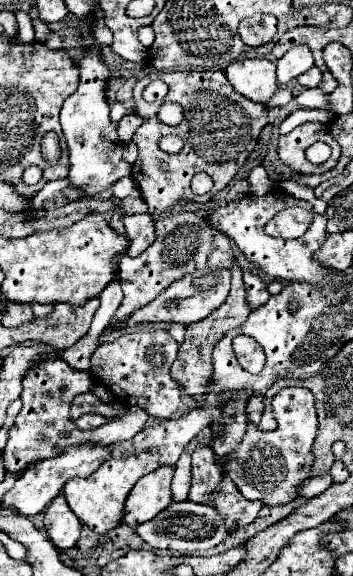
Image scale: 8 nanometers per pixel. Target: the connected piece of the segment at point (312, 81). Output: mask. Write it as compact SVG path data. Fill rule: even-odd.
M312 66L308 72L304 72L304 74L298 76L298 82L300 82L304 88L316 88L316 86L320 84L320 76L322 76L322 72L320 72L316 66Z

